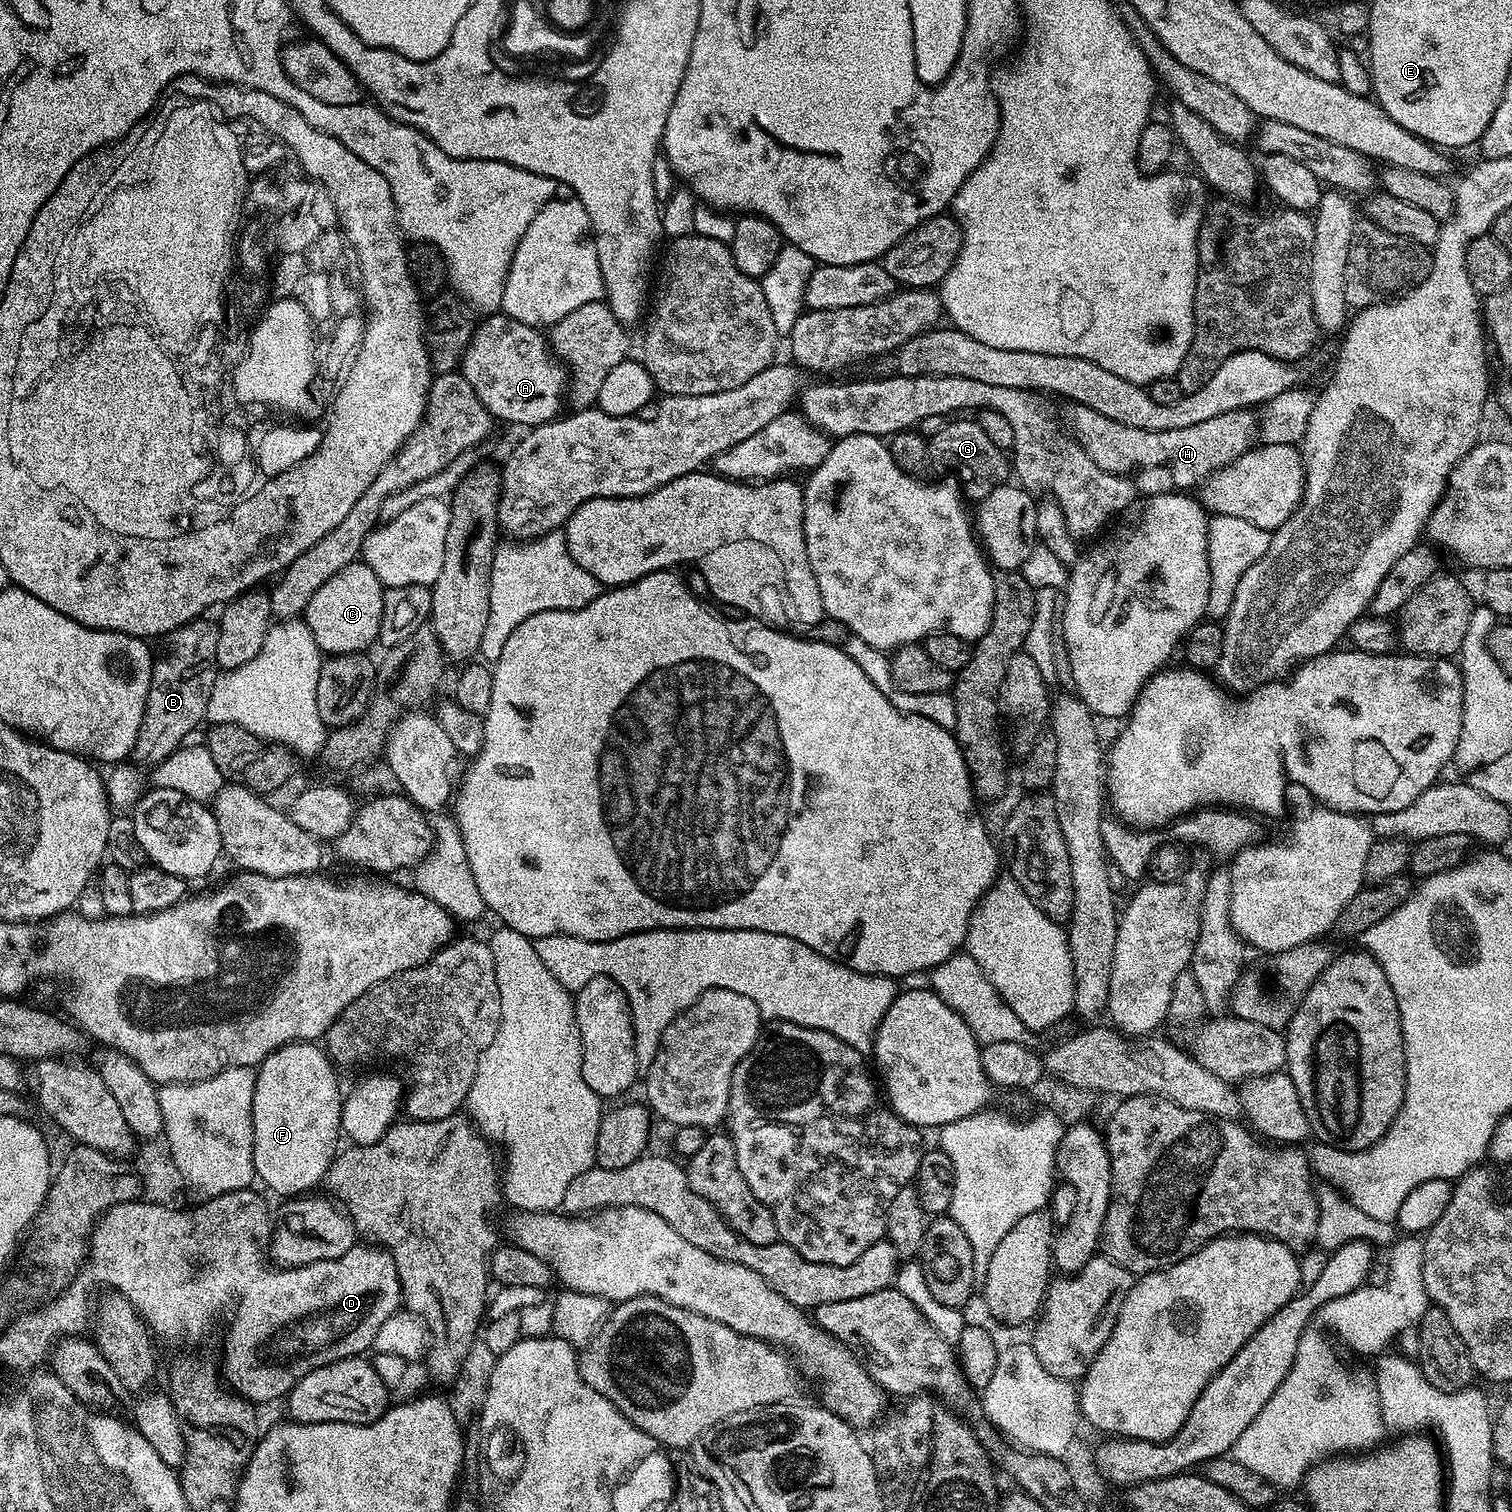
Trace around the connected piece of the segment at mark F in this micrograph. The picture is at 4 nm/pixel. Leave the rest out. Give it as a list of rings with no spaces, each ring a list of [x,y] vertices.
[[[300,1041],[297,1044],[287,1044],[284,1047],[280,1047],[279,1050],[271,1052],[263,1060],[263,1062],[257,1067],[255,1088],[254,1088],[254,1100],[251,1103],[251,1122],[254,1126],[254,1164],[257,1179],[260,1182],[264,1182],[270,1189],[280,1194],[282,1198],[294,1198],[308,1191],[311,1191],[319,1181],[320,1183],[325,1179],[328,1168],[335,1160],[338,1152],[338,1138],[340,1139],[342,1134],[341,1124],[341,1106],[343,1104],[343,1091],[338,1082],[337,1069],[332,1061],[329,1059],[327,1053],[315,1043],[309,1041]]]

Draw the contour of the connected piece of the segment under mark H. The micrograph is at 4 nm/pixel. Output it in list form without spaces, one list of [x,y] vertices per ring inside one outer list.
[[[1072,404],[1069,407],[1068,420],[1072,423],[1071,435],[1090,454],[1094,466],[1106,470],[1110,474],[1127,476],[1136,486],[1137,493],[1144,496],[1157,496],[1167,492],[1187,493],[1199,489],[1200,485],[1218,470],[1230,466],[1242,454],[1254,447],[1258,440],[1258,416],[1255,411],[1243,408],[1230,414],[1218,414],[1218,418],[1210,418],[1207,422],[1198,422],[1198,426],[1186,426],[1182,430],[1138,430],[1134,426],[1122,426],[1122,422],[1114,422],[1114,418],[1106,418],[1106,414],[1098,414],[1098,410],[1090,410],[1090,406]]]

